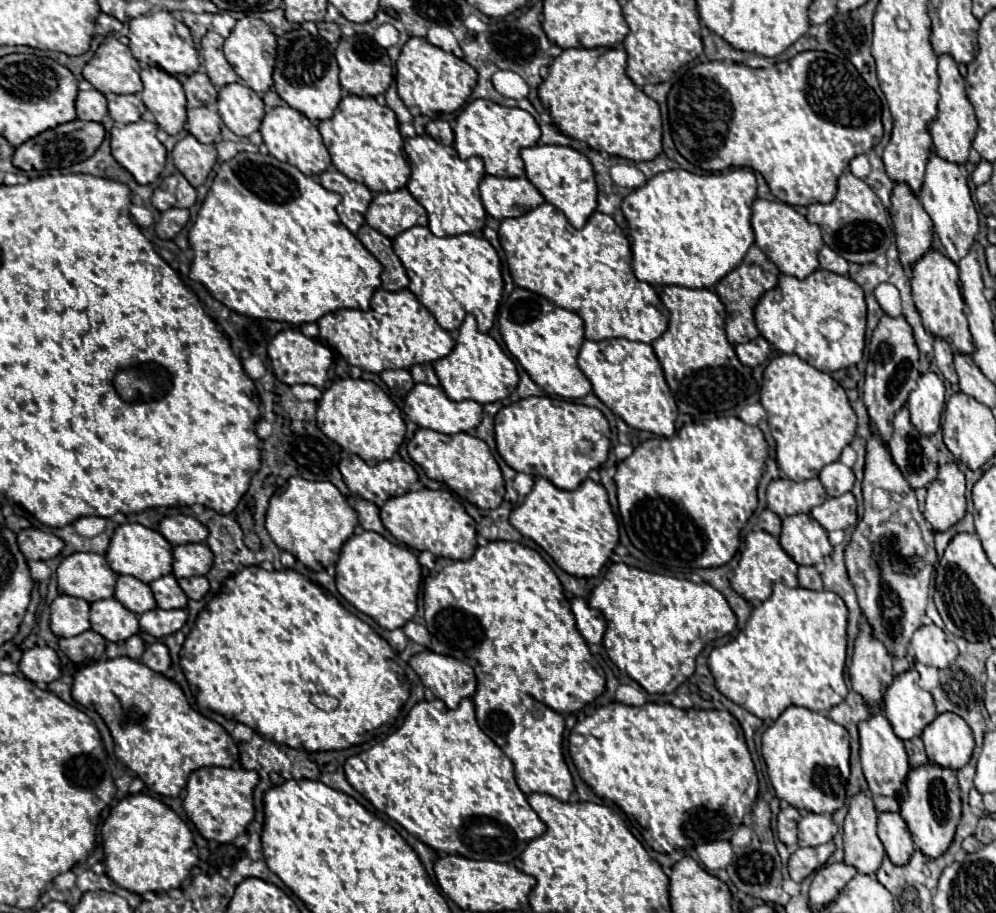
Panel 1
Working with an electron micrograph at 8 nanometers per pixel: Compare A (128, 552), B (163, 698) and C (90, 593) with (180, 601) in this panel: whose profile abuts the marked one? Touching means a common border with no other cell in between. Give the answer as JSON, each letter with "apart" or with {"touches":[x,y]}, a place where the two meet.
{"A":{"touches":[160,577]},"B":"apart","C":"apart"}

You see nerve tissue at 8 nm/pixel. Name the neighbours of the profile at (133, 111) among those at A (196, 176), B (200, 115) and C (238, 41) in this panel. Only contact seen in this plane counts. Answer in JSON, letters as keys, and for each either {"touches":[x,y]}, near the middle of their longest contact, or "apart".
{"A":"apart","B":"apart","C":"apart"}

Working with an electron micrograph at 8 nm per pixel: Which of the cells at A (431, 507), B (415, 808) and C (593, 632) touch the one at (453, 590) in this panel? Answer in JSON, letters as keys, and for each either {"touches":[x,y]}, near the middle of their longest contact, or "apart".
{"A":{"touches":[459,559]},"B":{"touches":[498,746]},"C":{"touches":[576,625]}}

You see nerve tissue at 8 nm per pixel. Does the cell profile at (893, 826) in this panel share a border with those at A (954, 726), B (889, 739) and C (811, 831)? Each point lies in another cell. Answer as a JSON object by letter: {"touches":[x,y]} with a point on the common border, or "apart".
{"A":"apart","B":{"touches":[889,811]},"C":"apart"}

